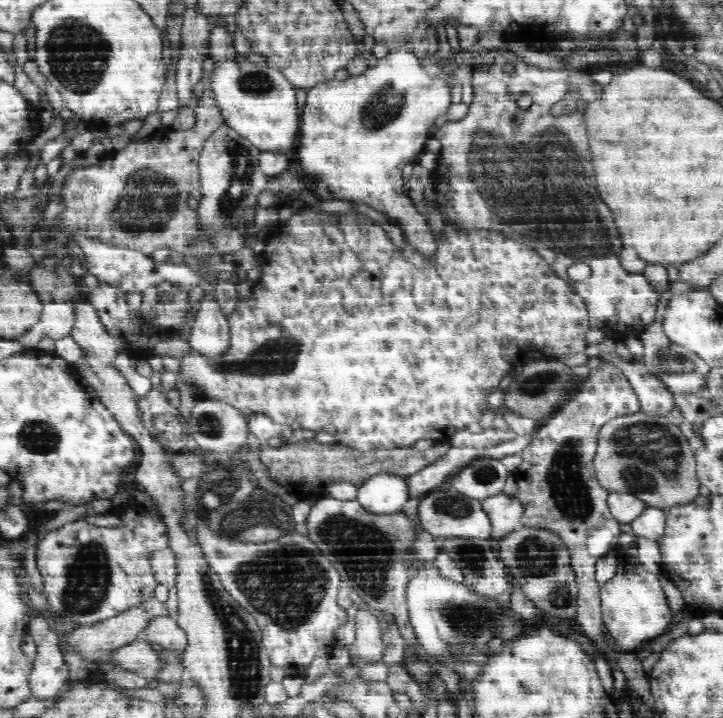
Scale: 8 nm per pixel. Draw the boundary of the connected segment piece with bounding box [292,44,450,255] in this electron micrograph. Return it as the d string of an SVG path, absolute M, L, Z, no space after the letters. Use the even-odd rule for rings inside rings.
M396 45L386 58L378 60L374 68L368 68L356 77L346 80L322 81L307 92L306 106L300 115L301 134L293 158L310 180L326 182L332 196L338 200L363 202L377 210L388 220L395 221L406 233L406 238L424 255L431 255L435 250L430 228L423 215L418 213L410 199L410 190L402 177L402 168L410 164L412 158L425 151L429 132L434 120L450 108L450 88L444 80L431 76L421 64L421 58L410 45Z

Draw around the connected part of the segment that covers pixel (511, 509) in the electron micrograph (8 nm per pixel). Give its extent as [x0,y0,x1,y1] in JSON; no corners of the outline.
[481,493,523,539]

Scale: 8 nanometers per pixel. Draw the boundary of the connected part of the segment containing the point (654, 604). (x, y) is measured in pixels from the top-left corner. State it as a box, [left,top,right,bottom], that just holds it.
[600,562,674,652]

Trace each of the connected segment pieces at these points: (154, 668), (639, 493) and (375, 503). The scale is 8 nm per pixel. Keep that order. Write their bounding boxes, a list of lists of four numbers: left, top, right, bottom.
[[109,639,165,677],[593,410,700,510],[357,473,410,514]]

